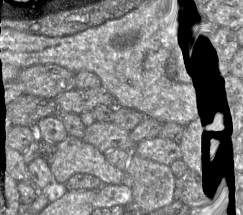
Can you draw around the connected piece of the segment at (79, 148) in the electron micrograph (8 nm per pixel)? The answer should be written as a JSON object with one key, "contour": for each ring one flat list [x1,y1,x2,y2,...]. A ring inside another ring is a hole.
{"contour":[[68,136,58,143,49,165,54,181,61,184,66,184,75,174,95,176,103,185,120,185,127,182,126,171,112,165,106,154,80,138]]}

